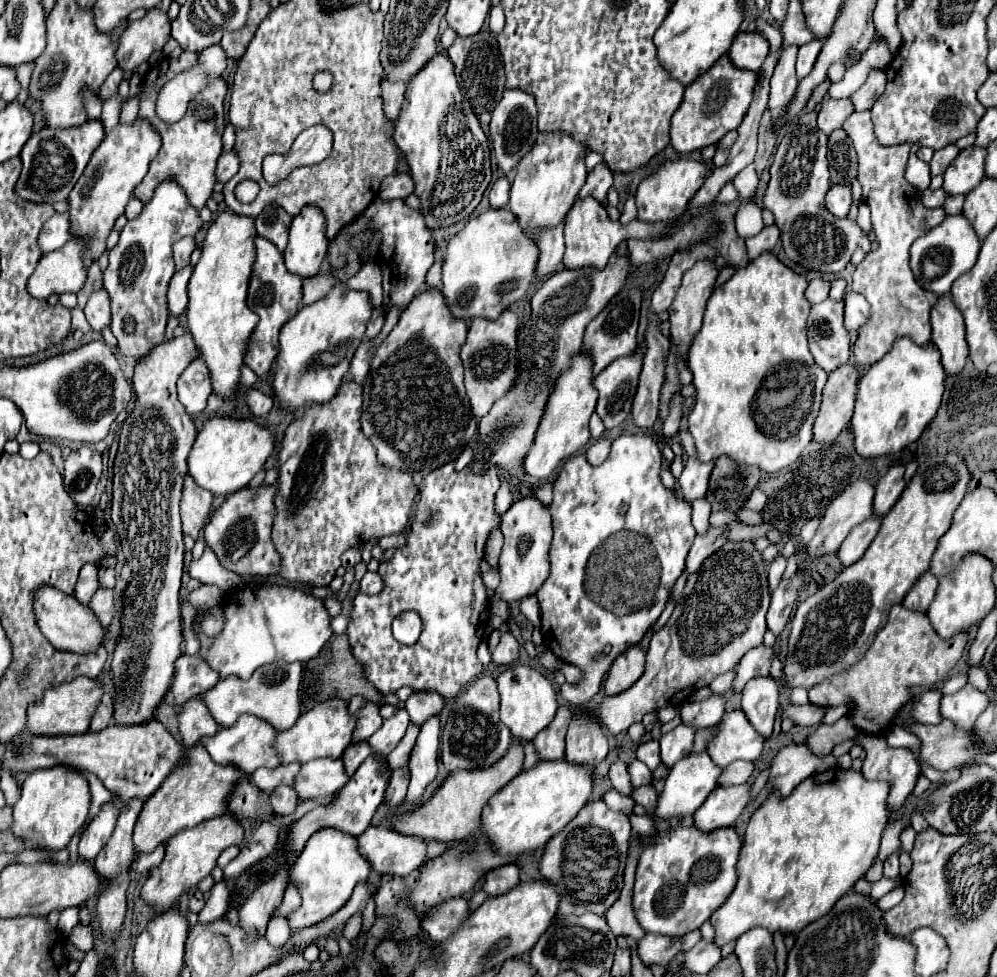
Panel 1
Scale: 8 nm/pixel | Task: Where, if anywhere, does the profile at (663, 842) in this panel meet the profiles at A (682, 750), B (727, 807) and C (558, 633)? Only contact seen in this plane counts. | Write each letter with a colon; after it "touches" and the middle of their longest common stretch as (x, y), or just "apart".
A: apart
B: touches (711, 831)
C: apart

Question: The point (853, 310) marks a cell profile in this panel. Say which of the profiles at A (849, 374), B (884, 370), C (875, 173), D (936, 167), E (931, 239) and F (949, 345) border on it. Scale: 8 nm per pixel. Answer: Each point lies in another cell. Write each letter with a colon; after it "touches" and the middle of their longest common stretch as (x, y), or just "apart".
A: apart
B: apart
C: touches (866, 302)
D: apart
E: apart
F: apart

